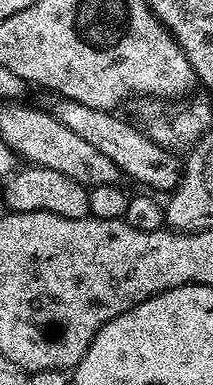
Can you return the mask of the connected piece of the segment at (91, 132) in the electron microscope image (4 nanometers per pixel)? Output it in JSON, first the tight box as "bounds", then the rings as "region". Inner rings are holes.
{"bounds":[51,96,182,192],"region":[[[60,96],[52,99],[51,113],[59,124],[71,128],[71,132],[83,136],[103,156],[107,156],[118,168],[122,175],[134,178],[139,182],[140,187],[148,188],[150,191],[165,190],[172,192],[177,189],[177,183],[181,181],[182,163],[179,161],[176,153],[164,150],[159,144],[155,144],[149,139],[148,133],[135,130],[129,123],[124,122],[121,118],[116,118],[116,113],[99,108],[87,108],[87,104],[79,104],[70,98]],[[178,158],[178,162],[177,162]]]}

